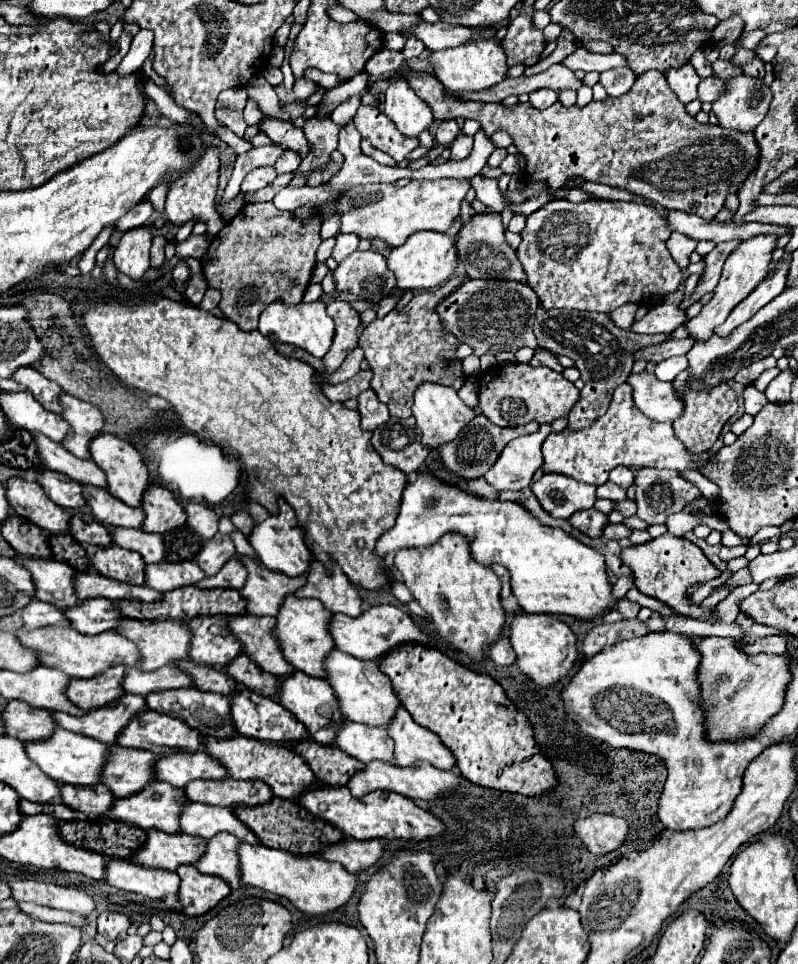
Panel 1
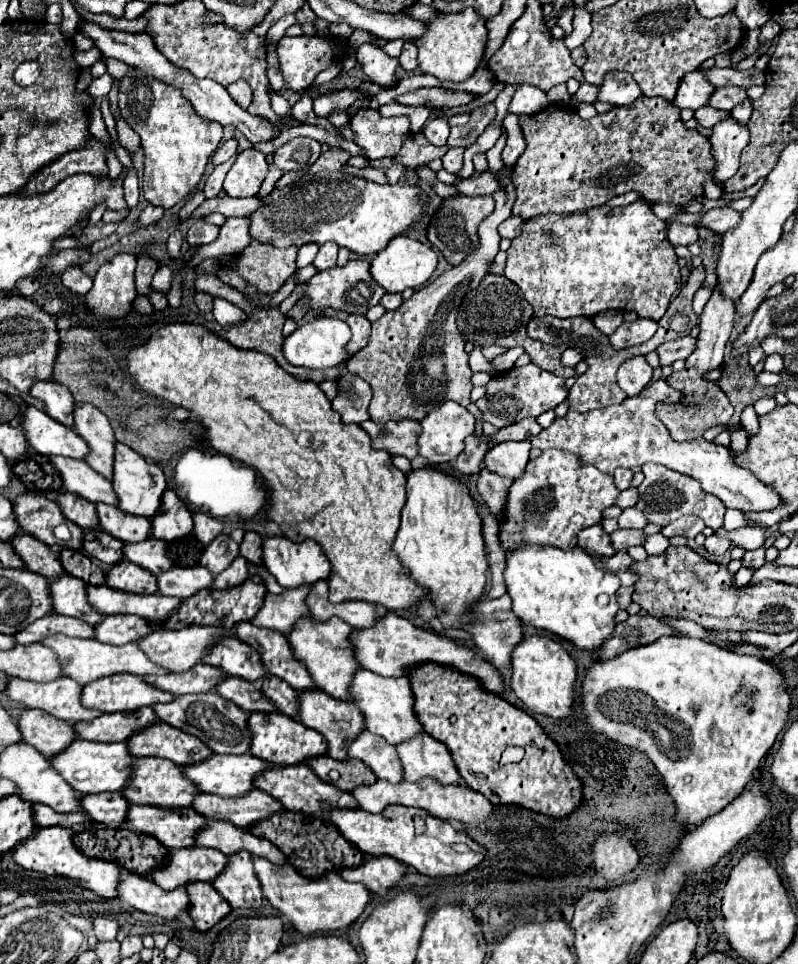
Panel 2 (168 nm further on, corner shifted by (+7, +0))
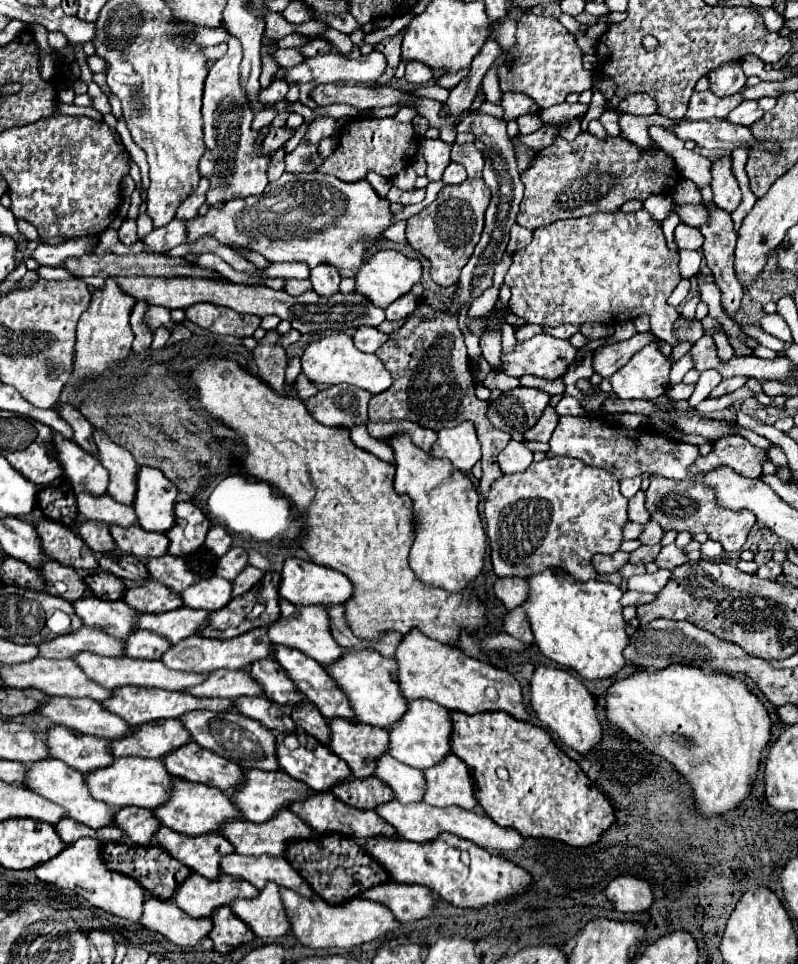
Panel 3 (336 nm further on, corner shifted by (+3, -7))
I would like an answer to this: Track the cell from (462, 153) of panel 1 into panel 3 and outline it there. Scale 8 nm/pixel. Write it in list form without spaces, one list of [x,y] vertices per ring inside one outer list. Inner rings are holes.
[[[450,163],[450,165],[446,167],[442,179],[444,179],[444,183],[448,183],[448,185],[460,185],[460,183],[464,183],[464,181],[468,179],[468,175],[466,175],[466,169],[464,169],[460,163]]]

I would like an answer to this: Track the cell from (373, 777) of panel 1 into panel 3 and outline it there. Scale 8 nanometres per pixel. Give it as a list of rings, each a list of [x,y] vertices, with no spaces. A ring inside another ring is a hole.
[[[394,799],[392,803],[380,805],[376,809],[376,813],[382,819],[386,819],[398,831],[400,837],[414,841],[414,843],[428,843],[428,841],[436,839],[440,833],[454,833],[460,839],[468,839],[468,841],[476,843],[478,847],[484,847],[484,849],[490,849],[490,851],[516,851],[516,849],[522,847],[522,837],[516,835],[516,831],[498,827],[488,815],[480,817],[474,811],[466,811],[466,809],[460,809],[460,807],[454,807],[454,805],[440,809],[440,807],[432,807],[424,801],[402,805]]]

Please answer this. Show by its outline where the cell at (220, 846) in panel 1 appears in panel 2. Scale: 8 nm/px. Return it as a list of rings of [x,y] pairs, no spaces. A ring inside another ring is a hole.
[[[248,852],[228,856],[228,868],[212,880],[212,886],[232,908],[260,908],[264,904],[260,882],[252,870],[252,858]]]

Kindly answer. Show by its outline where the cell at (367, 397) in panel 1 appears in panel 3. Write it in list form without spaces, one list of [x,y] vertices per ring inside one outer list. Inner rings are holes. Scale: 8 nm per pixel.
[[[332,385],[304,399],[312,417],[326,427],[354,427],[368,423],[368,391],[352,385]]]

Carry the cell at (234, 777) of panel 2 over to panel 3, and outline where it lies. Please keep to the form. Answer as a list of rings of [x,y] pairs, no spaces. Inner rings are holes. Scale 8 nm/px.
[[[250,769],[250,771],[246,771],[244,777],[246,777],[244,785],[232,793],[232,799],[240,807],[242,815],[252,823],[264,823],[264,821],[272,819],[276,813],[280,813],[282,809],[288,809],[290,803],[304,801],[310,795],[310,789],[306,783],[292,779],[284,771],[268,773],[268,771],[260,771],[260,769]]]

